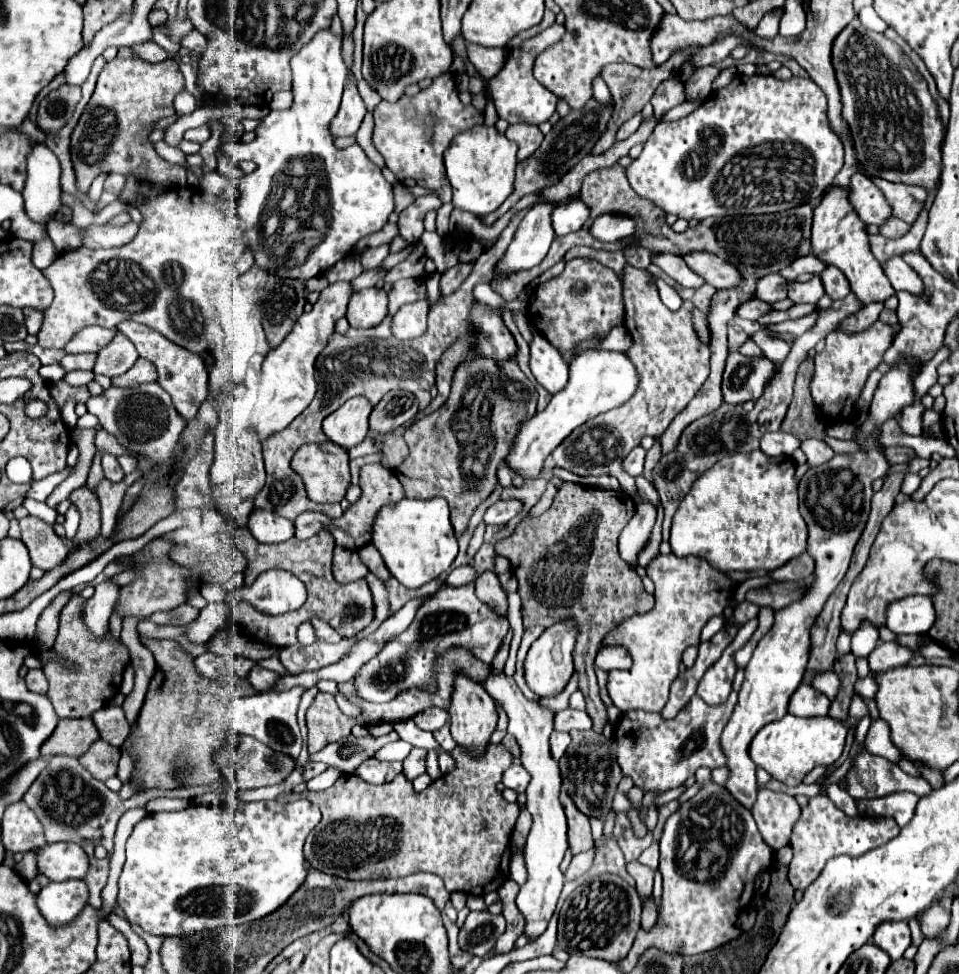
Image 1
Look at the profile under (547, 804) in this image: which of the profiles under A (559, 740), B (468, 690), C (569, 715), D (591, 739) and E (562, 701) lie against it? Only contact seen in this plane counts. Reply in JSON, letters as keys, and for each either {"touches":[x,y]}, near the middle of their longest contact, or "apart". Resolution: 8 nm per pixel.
{"A":{"touches":[550,749]},"B":{"touches":[489,694]},"C":{"touches":[552,721]},"D":{"touches":[560,775]},"E":{"touches":[544,707]}}

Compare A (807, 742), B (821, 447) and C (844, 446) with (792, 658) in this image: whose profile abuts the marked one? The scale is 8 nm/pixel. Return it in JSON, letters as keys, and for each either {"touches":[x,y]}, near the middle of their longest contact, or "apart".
{"A":{"touches":[754,736]},"B":{"touches":[823,462]},"C":{"touches":[852,452]}}

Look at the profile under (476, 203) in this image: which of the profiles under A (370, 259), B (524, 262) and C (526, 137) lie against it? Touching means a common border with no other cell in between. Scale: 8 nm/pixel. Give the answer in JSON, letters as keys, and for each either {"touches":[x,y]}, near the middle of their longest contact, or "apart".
{"A":"apart","B":"apart","C":{"touches":[515,143]}}

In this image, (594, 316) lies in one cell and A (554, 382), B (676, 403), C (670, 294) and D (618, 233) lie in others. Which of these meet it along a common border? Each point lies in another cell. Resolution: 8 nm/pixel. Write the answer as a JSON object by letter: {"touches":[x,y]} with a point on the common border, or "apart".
{"A":{"touches":[548,341]},"B":{"touches":[623,299]},"C":"apart","D":"apart"}

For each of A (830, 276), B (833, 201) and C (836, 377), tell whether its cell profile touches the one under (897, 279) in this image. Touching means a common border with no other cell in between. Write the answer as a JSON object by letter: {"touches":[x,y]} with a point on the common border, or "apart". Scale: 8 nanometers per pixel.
{"A":"apart","B":{"touches":[887,277]},"C":"apart"}

